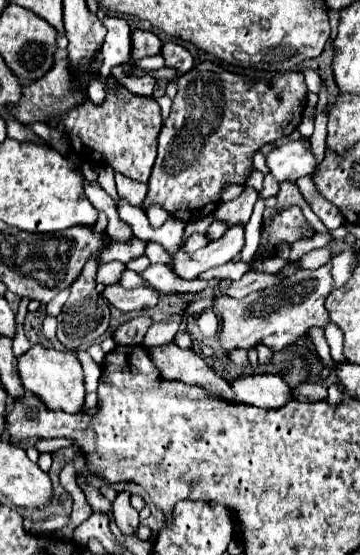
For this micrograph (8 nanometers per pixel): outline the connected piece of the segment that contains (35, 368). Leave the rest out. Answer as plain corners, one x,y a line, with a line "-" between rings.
42,345
32,347
28,353
18,357
18,371
26,391
36,395
50,411
64,411
64,413
80,413
84,405
84,371
78,361
76,353
68,351
54,351

